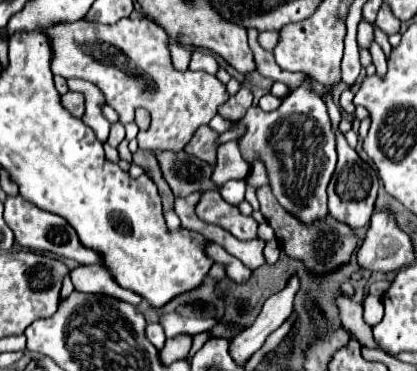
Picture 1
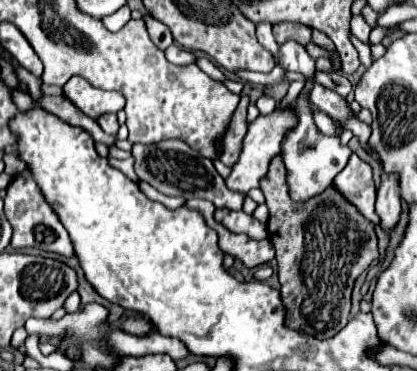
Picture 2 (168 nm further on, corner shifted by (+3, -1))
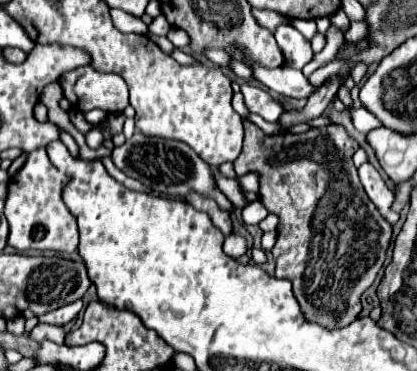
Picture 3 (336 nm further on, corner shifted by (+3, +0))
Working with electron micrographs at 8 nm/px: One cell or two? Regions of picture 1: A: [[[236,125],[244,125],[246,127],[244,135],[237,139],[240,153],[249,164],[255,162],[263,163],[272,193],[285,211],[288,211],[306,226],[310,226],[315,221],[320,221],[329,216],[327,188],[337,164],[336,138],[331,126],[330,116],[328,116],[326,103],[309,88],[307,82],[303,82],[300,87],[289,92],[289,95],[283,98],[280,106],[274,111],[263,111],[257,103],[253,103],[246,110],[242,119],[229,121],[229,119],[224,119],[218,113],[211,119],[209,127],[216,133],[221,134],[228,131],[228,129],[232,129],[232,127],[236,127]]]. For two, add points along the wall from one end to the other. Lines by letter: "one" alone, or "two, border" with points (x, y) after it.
A: one

